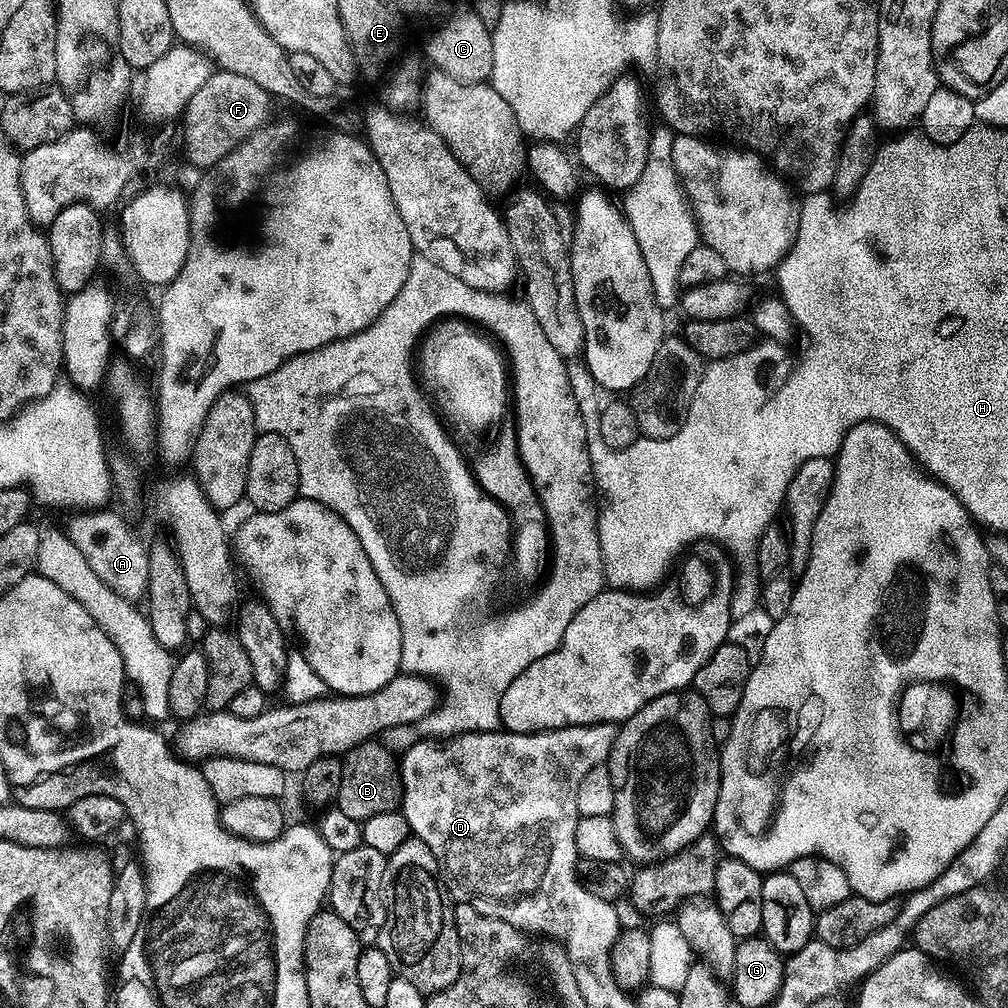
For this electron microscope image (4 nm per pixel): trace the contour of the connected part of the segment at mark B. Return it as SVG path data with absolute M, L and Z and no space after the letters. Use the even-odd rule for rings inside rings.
M367 742L349 749L343 757L342 786L338 786L335 807L346 814L346 818L364 821L374 818L374 814L397 811L402 800L398 760L380 742Z

